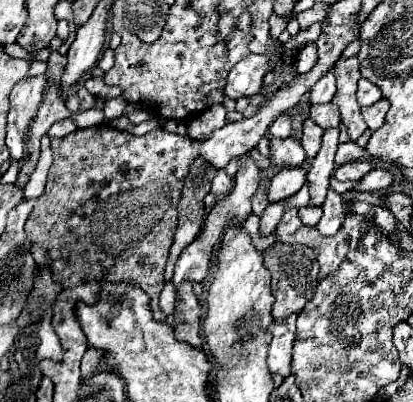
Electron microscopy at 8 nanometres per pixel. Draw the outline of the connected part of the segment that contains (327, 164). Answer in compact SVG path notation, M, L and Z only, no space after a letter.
M330 127L322 135L322 147L312 161L312 169L308 173L312 205L322 205L328 191L328 181L334 171L334 153L338 147L338 129Z

